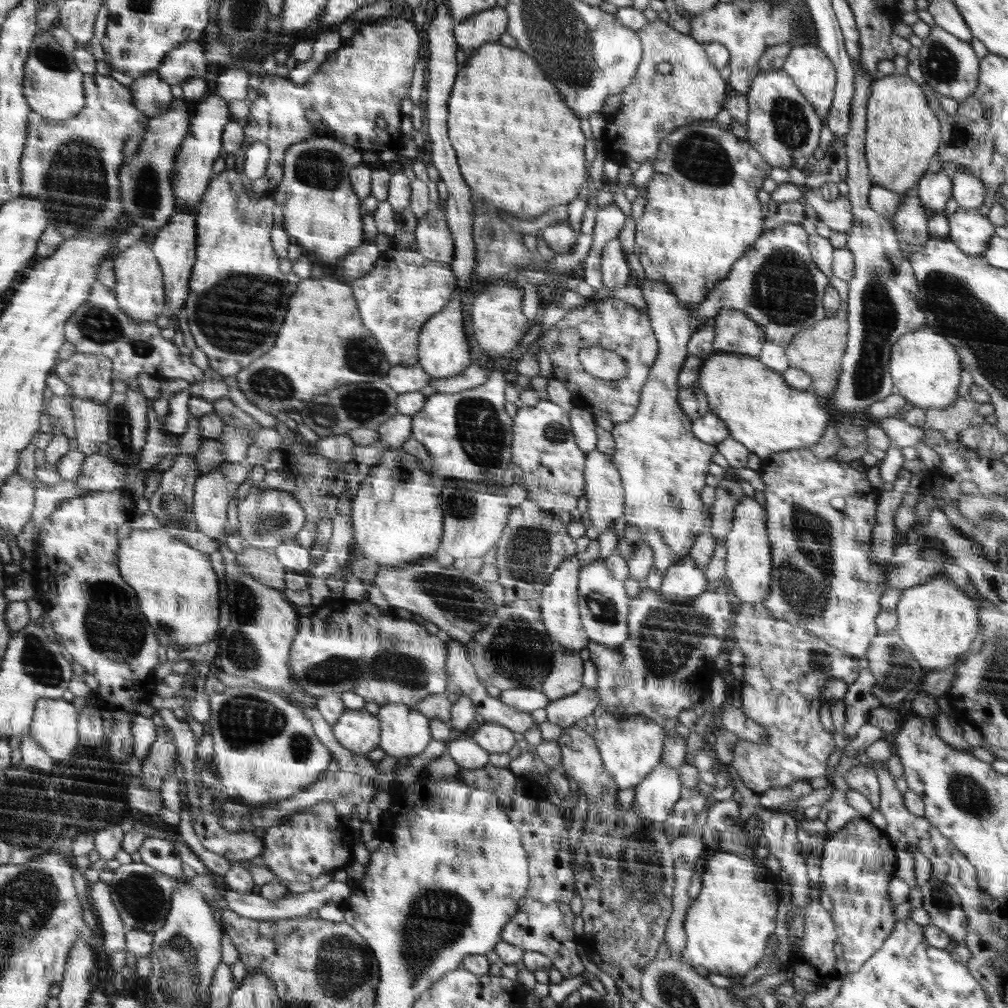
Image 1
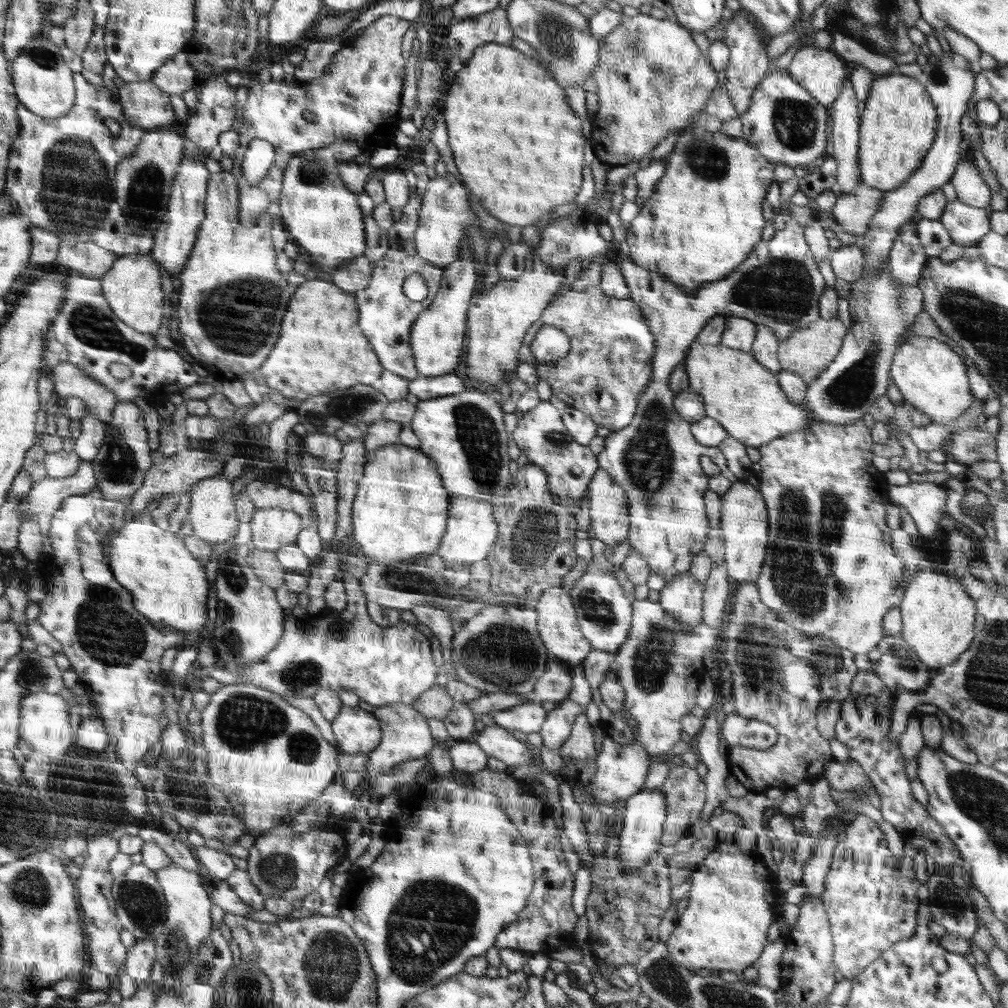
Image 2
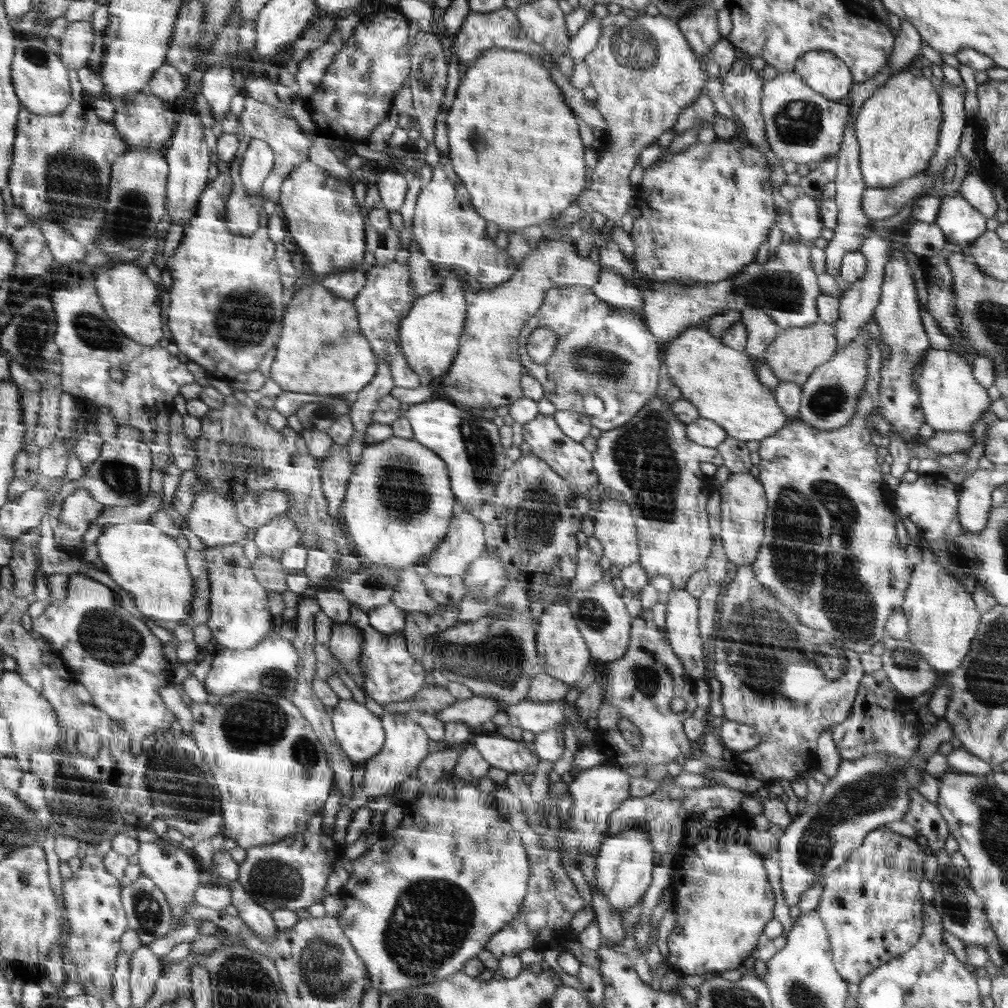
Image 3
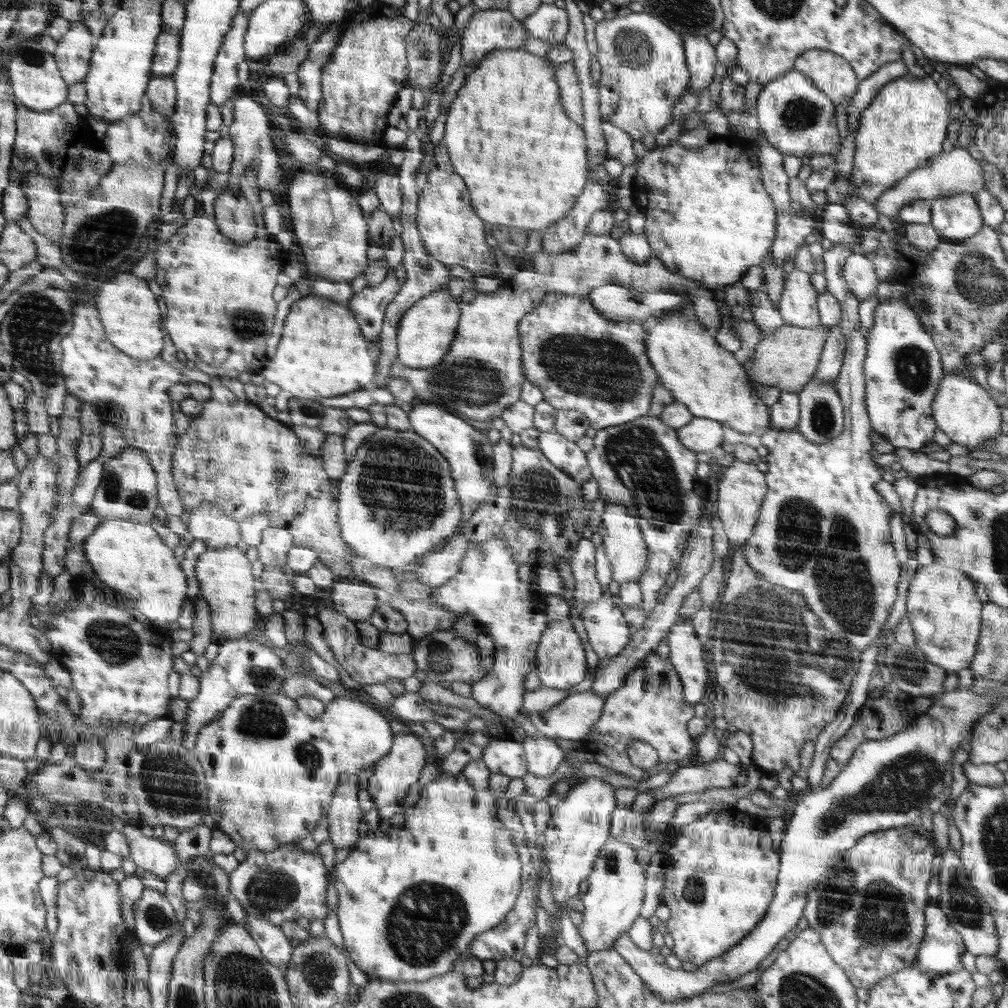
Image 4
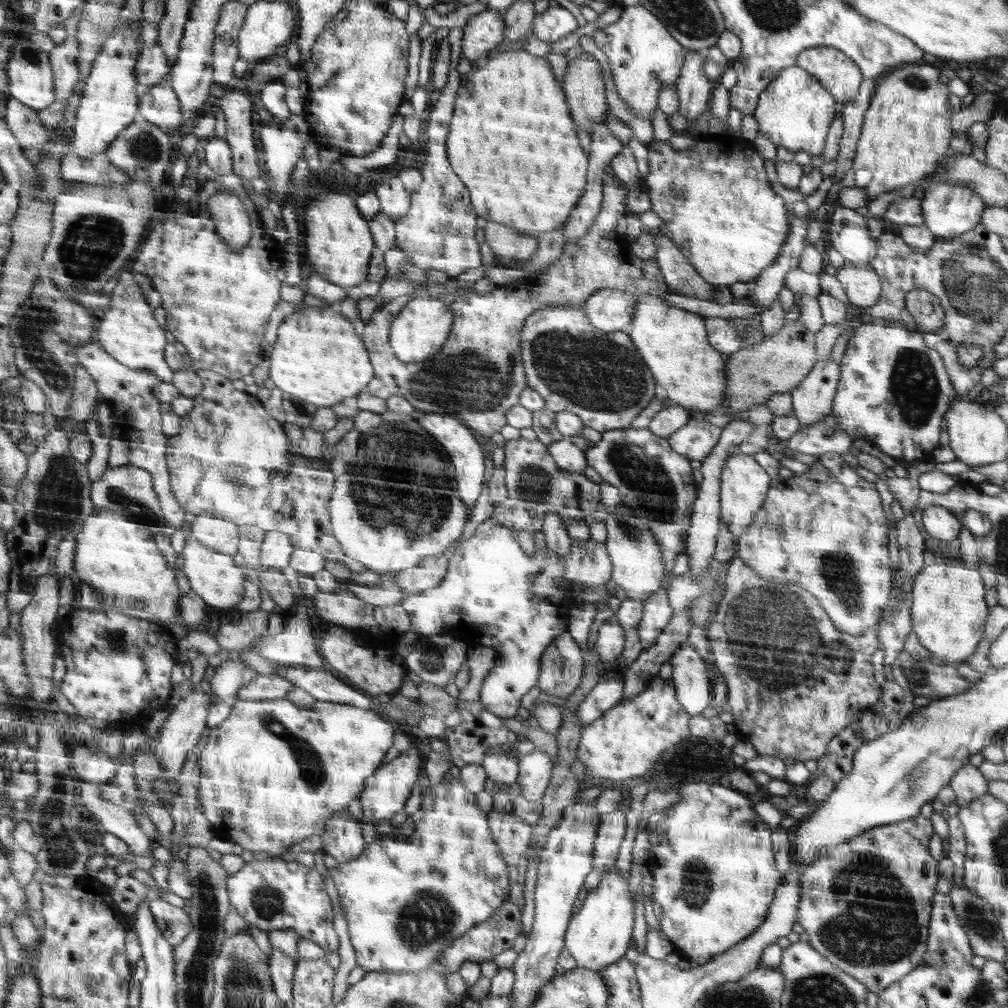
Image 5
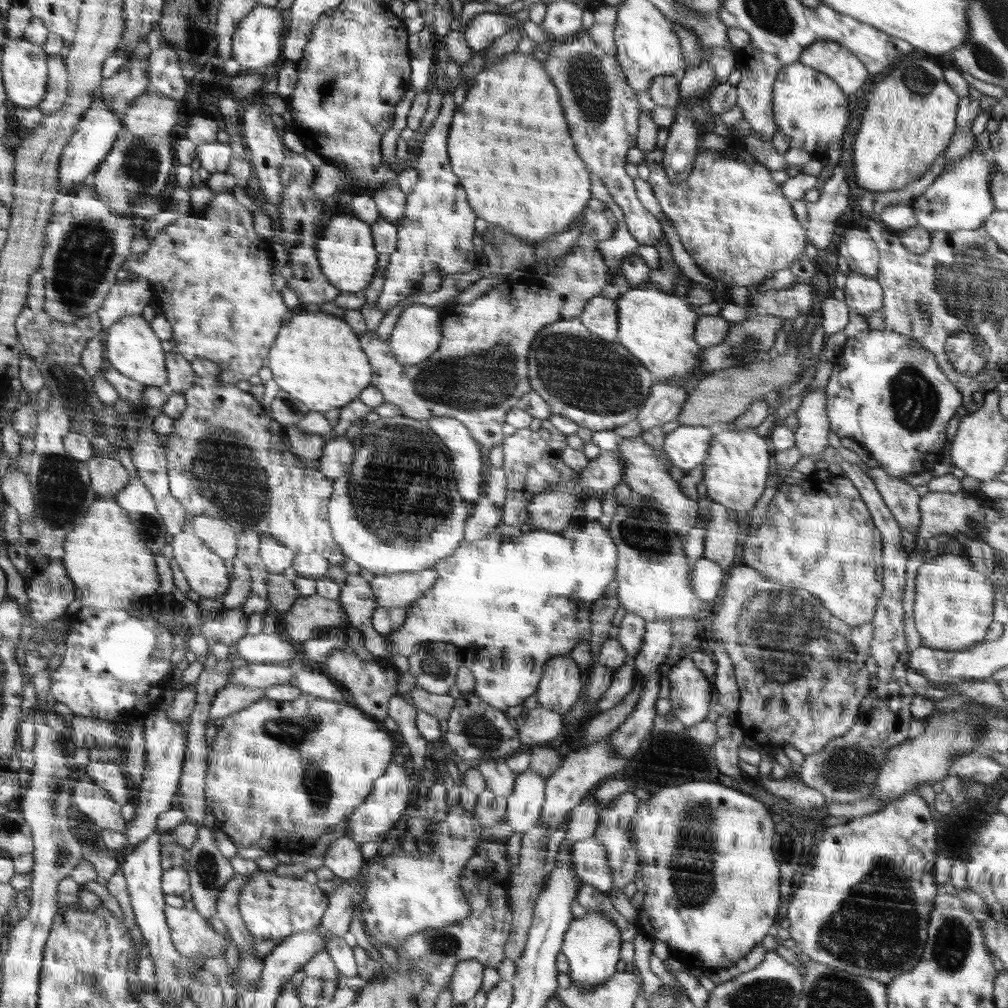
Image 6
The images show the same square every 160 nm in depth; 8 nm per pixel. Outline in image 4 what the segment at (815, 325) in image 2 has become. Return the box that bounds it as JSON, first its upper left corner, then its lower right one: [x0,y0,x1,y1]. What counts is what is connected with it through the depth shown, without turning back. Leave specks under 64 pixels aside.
[743,324,829,393]

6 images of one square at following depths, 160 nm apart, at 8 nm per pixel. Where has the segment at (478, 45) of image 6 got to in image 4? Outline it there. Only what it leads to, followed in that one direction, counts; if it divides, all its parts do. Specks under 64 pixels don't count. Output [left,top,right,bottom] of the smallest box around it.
[461,9,526,69]

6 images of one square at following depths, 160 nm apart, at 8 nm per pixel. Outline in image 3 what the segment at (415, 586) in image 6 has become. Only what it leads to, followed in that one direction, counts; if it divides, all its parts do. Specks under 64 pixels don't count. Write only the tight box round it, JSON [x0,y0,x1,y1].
[424,512,487,575]

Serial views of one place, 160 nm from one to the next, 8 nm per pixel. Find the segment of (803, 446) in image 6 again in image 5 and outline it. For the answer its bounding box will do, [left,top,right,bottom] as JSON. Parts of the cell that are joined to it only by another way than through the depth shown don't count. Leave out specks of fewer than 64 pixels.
[790,355,840,428]

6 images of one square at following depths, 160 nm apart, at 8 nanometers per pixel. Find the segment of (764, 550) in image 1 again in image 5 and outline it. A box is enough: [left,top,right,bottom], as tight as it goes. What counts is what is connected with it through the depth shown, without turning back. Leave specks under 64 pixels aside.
[719,451,771,536]

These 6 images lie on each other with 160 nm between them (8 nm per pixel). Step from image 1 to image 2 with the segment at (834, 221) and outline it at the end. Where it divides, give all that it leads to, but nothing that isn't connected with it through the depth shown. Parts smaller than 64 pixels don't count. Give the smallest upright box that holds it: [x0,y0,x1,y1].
[830,183,884,236]

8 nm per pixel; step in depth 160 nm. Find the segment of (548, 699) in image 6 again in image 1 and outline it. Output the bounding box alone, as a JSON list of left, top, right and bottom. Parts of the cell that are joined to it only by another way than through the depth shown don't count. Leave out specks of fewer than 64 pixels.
[542,553,591,652]

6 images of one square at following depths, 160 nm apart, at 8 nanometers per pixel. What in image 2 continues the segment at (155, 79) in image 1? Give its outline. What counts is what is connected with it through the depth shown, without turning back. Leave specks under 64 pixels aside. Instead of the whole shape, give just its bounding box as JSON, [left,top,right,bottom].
[118,80,174,132]

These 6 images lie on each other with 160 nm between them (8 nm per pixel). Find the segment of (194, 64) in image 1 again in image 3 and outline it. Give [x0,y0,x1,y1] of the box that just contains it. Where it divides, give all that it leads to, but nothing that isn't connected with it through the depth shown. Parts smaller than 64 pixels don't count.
[146,63,187,102]

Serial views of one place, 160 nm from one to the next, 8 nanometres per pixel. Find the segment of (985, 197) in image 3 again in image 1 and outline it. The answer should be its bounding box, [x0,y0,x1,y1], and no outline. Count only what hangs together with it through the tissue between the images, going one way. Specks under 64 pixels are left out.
[952,168,986,210]

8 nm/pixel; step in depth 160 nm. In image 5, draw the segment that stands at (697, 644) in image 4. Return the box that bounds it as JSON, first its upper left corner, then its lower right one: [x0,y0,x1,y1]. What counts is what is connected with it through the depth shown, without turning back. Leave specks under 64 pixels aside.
[669,642,710,715]

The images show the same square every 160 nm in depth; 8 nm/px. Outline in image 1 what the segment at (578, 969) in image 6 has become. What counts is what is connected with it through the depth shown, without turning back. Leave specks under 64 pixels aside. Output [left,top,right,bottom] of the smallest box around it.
[631,764,681,823]

